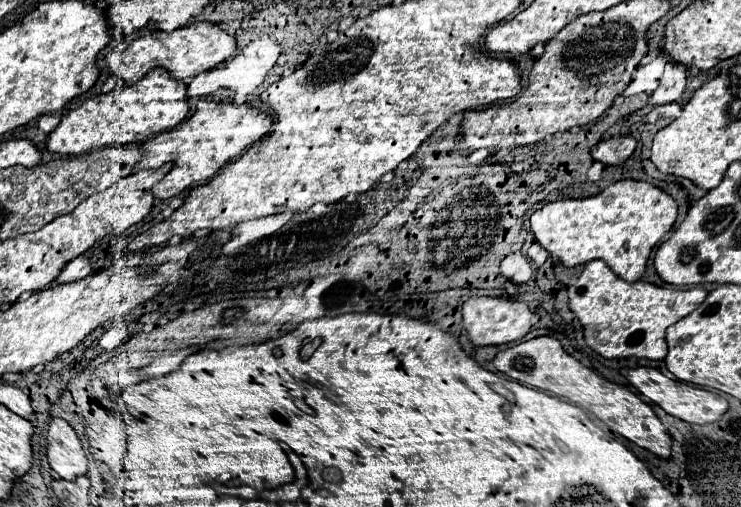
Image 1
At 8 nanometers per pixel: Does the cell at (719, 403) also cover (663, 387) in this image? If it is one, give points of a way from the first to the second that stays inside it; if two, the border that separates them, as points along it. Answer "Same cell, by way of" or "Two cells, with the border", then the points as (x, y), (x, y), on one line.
Same cell, by way of (711, 403)

